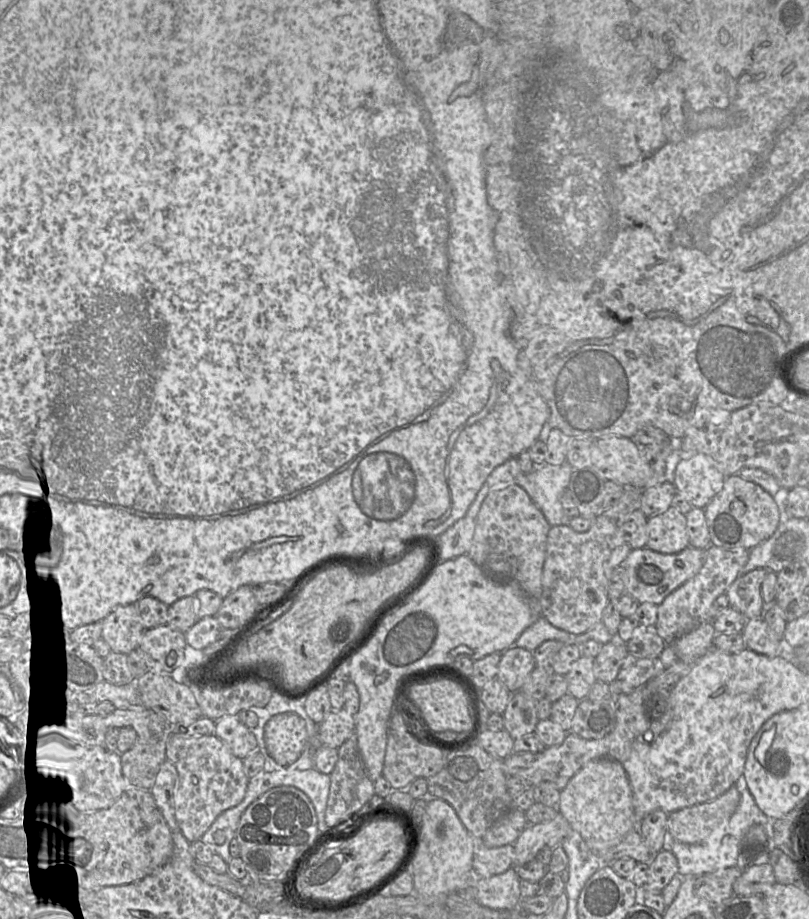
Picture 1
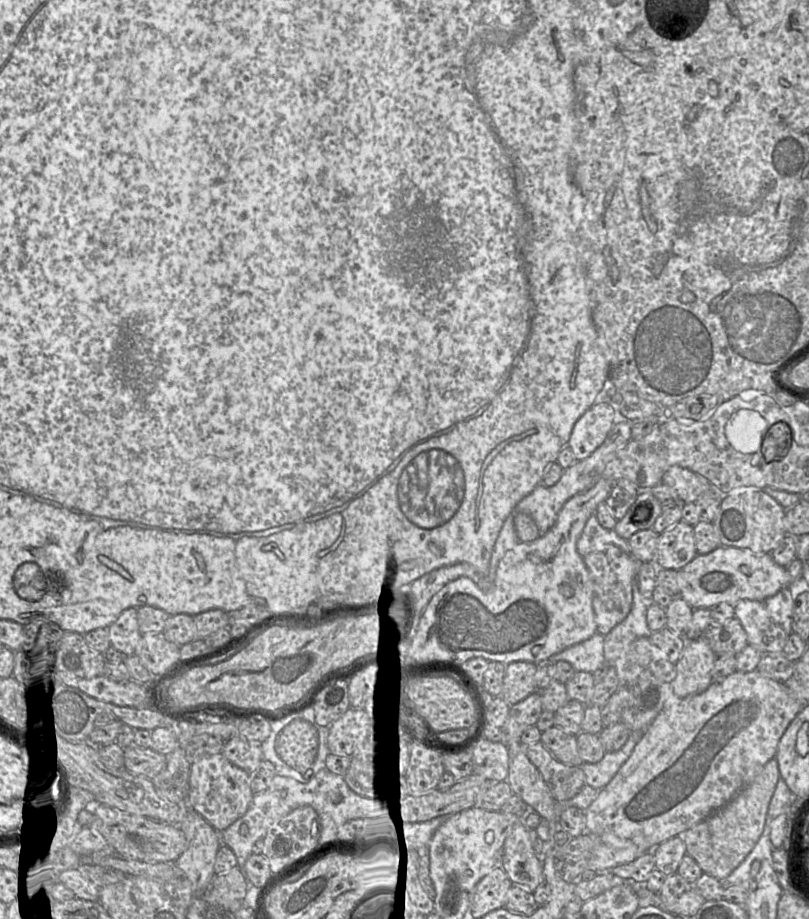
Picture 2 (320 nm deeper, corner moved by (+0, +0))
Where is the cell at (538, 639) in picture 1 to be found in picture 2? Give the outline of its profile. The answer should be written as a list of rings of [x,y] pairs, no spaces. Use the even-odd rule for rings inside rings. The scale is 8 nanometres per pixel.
[[[596,633],[589,639],[570,646],[550,658],[553,662],[566,661],[576,671],[594,673],[606,664],[604,636]]]

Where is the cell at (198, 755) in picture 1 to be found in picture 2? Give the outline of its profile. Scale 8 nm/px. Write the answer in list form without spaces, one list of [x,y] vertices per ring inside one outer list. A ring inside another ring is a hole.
[[[222,753],[200,755],[192,762],[190,769],[190,792],[187,798],[188,807],[202,815],[216,831],[223,832],[247,812],[252,802],[254,793],[250,787],[249,775],[250,773],[227,760]]]

